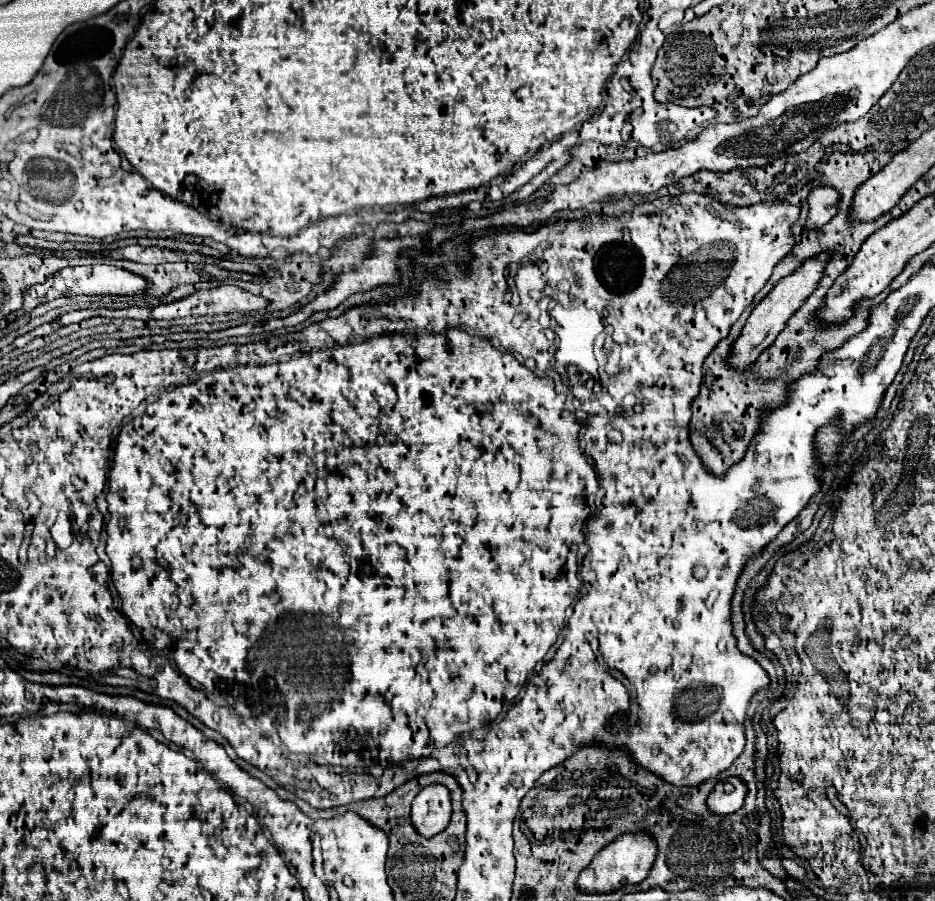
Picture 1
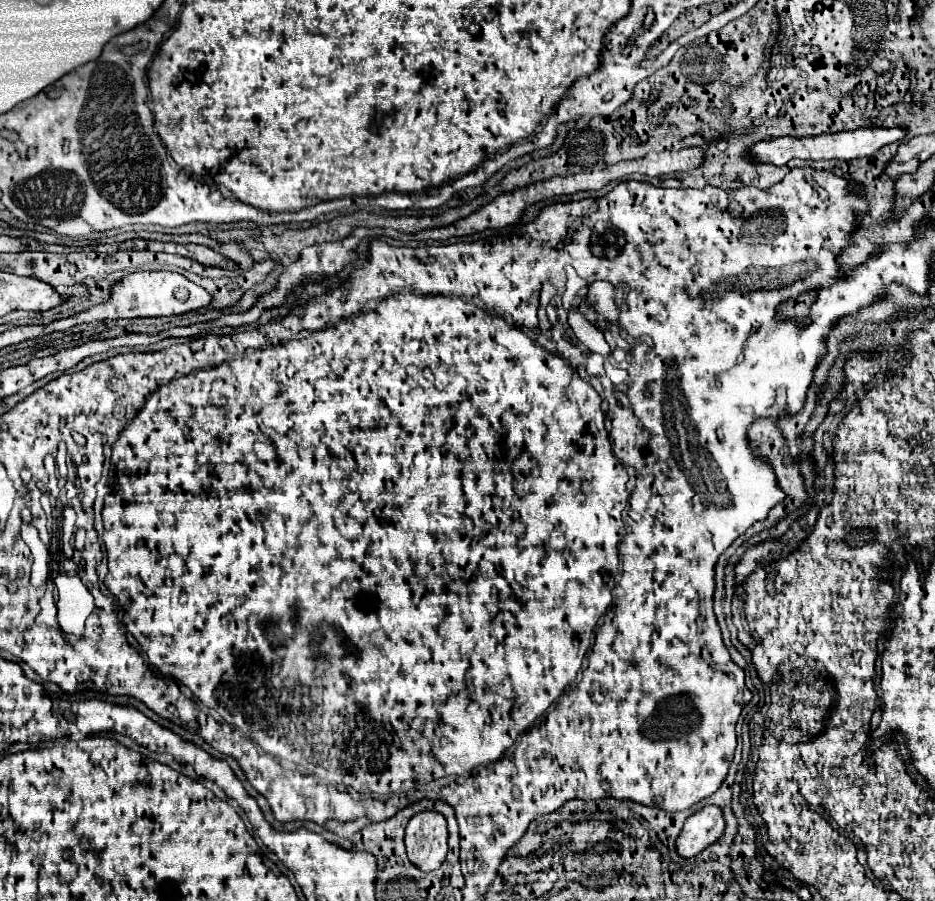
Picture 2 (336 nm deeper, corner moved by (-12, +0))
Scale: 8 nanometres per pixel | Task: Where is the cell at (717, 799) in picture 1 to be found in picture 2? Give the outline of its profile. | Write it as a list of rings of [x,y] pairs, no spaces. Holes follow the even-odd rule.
[[[715,805],[703,807],[701,811],[693,813],[685,821],[675,841],[679,857],[689,859],[689,857],[699,855],[705,847],[713,845],[717,837],[721,837],[723,829],[725,829],[725,819],[721,817],[721,809],[717,809]]]

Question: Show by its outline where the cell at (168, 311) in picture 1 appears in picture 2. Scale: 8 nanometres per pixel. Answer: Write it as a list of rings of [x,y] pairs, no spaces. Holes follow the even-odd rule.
[[[137,271],[125,275],[121,281],[117,281],[111,287],[109,299],[93,305],[69,319],[53,321],[45,325],[45,333],[53,331],[65,331],[79,323],[91,323],[91,321],[103,321],[103,319],[123,319],[123,317],[169,317],[177,315],[177,275],[170,271]]]

